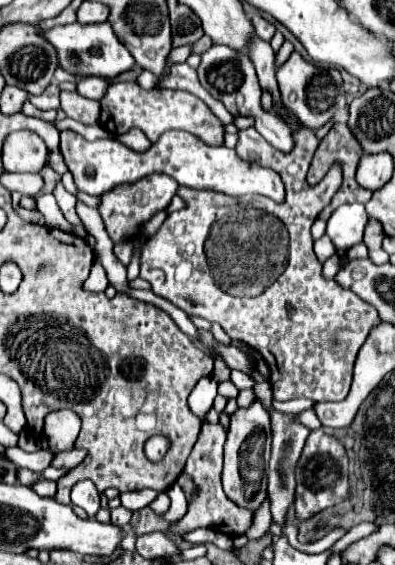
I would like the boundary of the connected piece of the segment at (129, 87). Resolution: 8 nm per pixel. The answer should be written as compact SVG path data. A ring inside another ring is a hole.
M113 82L101 100L101 120L105 130L113 134L123 134L129 128L141 128L149 140L157 140L167 130L185 130L195 134L207 144L223 144L223 124L207 110L207 106L187 94L185 90L143 90L135 82Z

